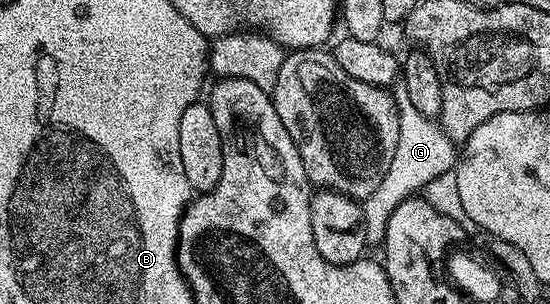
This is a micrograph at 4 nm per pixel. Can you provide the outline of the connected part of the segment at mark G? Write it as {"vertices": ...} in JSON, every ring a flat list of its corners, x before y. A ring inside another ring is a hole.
{"vertices":[[396,97,398,111,398,147,394,147,394,159,390,159,390,167,386,167,386,175,382,175,382,183,362,202,364,226,369,242,380,243,384,240,386,223,392,212,407,197,419,194,438,175,453,172,458,164,458,145,445,135,435,120,422,115,418,107,409,97]]}

